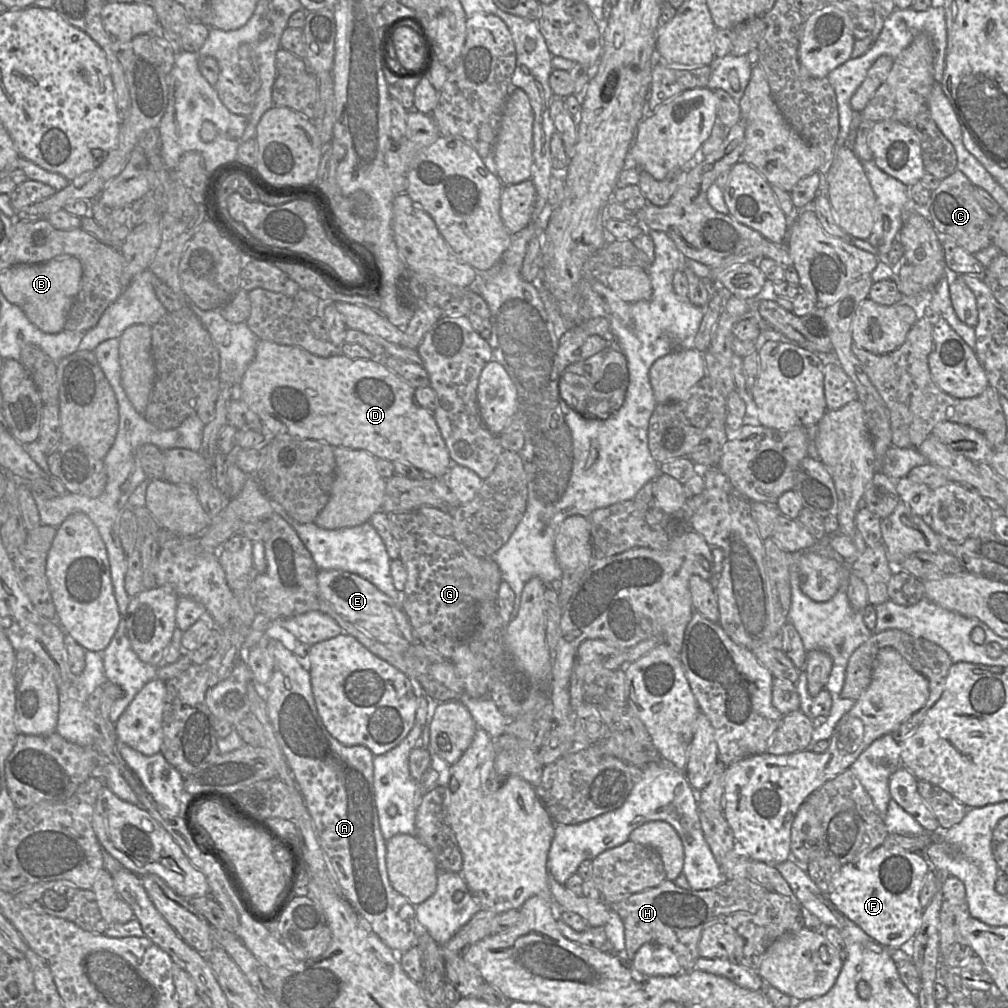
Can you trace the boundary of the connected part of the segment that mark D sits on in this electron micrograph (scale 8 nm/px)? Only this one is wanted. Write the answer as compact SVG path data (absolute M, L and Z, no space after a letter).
M259 339L256 346L254 359L247 367L238 386L233 386L233 398L244 401L248 407L261 419L263 426L272 436L291 436L328 443L332 447L344 447L354 450L364 450L376 459L385 459L390 462L399 461L410 464L426 475L442 478L450 469L452 464L449 452L441 436L433 414L421 407L414 401L414 388L391 372L381 360L350 359L343 355L329 358L321 358L311 354L300 346L279 345L267 340Z

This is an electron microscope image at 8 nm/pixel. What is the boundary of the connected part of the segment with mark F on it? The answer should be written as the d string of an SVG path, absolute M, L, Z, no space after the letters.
M882 845L859 860L842 865L830 884L827 897L844 916L878 943L885 947L900 948L913 939L921 926L924 908L919 895L929 868L919 853L889 849Z

